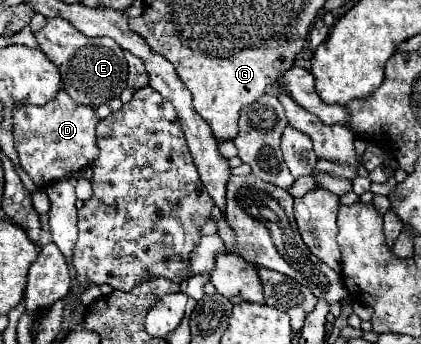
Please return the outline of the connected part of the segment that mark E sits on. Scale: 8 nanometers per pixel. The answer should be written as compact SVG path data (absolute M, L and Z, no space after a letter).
M46 18L44 26L38 32L34 32L34 38L40 50L48 56L48 60L52 60L52 64L58 66L62 76L62 88L78 104L100 106L110 102L112 98L118 98L126 88L128 64L124 60L124 52L118 48L118 44L114 44L114 40L88 38L64 18Z

